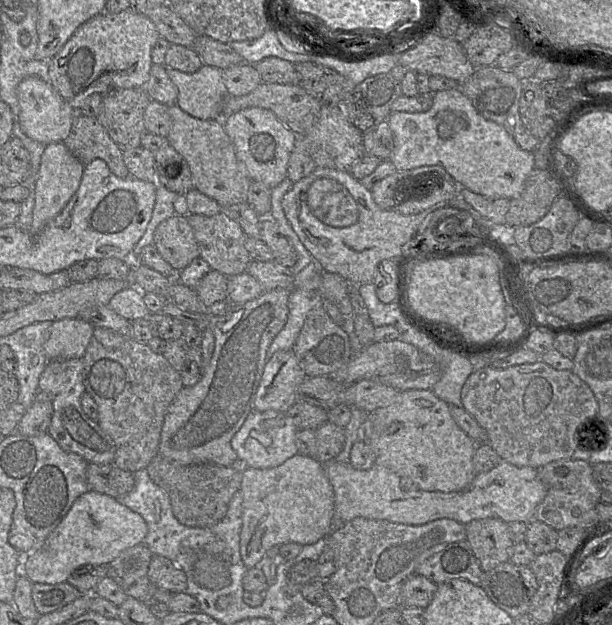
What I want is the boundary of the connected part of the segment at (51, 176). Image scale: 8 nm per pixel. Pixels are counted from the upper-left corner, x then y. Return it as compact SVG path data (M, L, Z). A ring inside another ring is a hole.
M63 142L46 145L41 156L40 168L34 183L35 205L30 232L39 234L56 217L78 190L85 165Z

